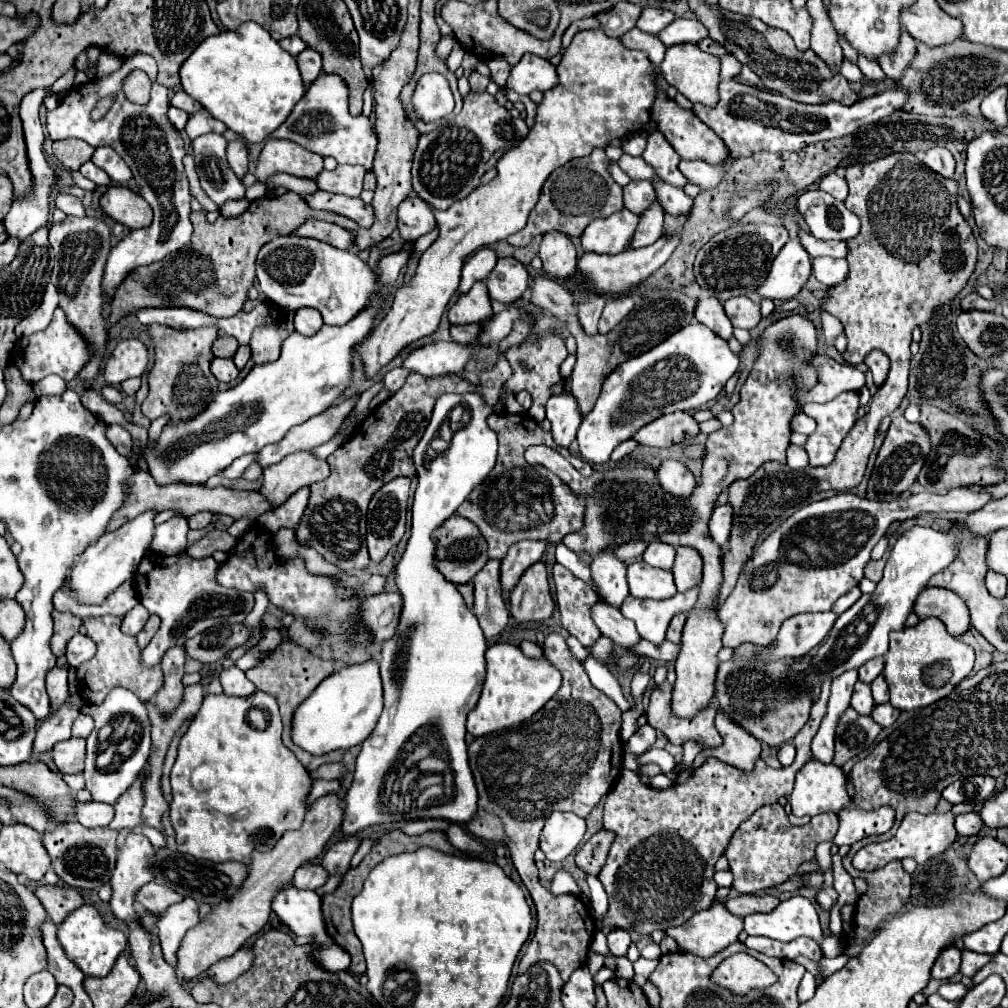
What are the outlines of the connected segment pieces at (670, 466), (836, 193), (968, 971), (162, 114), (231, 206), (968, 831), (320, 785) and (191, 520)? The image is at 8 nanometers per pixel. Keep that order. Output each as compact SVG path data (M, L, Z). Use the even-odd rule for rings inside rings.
M664 459L662 461L662 465L658 469L658 479L660 479L660 485L670 495L688 497L688 495L692 495L692 489L696 487L692 471L676 459Z
M836 171L828 173L828 175L822 179L820 189L822 189L822 191L826 191L826 193L830 193L832 197L836 197L836 199L840 199L840 201L844 201L844 199L846 199L846 195L848 195L846 179L844 179L844 177L840 177Z
M964 951L962 953L962 967L960 973L966 977L974 977L976 971L980 971L992 957L990 955L982 955L982 953L974 953L974 951Z
M136 53L134 57L126 59L122 67L110 75L104 75L98 81L88 81L86 85L74 85L68 95L62 97L60 105L54 111L46 111L46 131L52 141L56 139L82 139L92 147L110 145L112 149L122 155L122 159L128 163L128 167L134 173L134 181L138 185L138 193L150 203L154 209L154 221L146 229L130 231L108 255L104 277L102 277L102 291L104 301L108 303L114 297L116 287L128 277L130 271L156 263L164 259L170 253L176 253L180 247L184 247L192 237L192 223L190 223L190 191L188 191L188 179L184 173L182 157L184 141L180 133L172 127L172 123L166 117L170 103L168 103L168 89L164 85L156 83L156 61L150 55ZM140 69L148 73L152 79L152 97L148 105L134 105L126 99L122 91L124 79L134 71ZM116 93L116 101L112 103L110 111L100 121L90 121L92 107L106 95Z
M242 199L242 201L228 201L228 203L220 209L220 213L222 213L224 217L238 217L238 215L242 215L246 209L248 209L248 201L246 201L246 199Z
M962 813L962 815L956 817L956 831L962 837L978 835L982 827L984 827L984 823L982 823L982 819L980 819L978 813Z
M316 779L304 803L306 803L306 807L310 807L318 797L328 795L328 793L336 793L338 789L340 789L340 783L338 781L322 781L322 779Z
M208 511L196 513L196 515L188 517L188 527L190 529L204 529L210 525L210 519L212 519L212 513L208 513Z

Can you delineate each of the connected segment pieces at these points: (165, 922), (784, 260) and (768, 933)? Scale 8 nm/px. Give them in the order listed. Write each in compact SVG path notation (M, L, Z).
M186 897L180 903L174 903L172 907L168 907L168 911L164 911L158 917L158 937L162 943L162 951L164 951L164 959L176 967L176 955L174 951L180 947L180 941L184 939L186 931L196 927L196 923L200 921L198 917L198 903L190 897Z
M790 239L782 251L772 261L772 267L768 271L768 279L756 289L756 293L762 299L792 299L798 295L802 285L808 281L812 273L810 255L800 245L798 239Z
M794 895L786 901L782 901L776 909L772 909L770 913L752 913L752 915L746 915L744 917L744 931L748 935L756 935L756 937L770 937L770 939L776 939L776 941L792 941L796 937L810 937L814 941L820 943L822 947L822 953L824 957L838 957L844 947L842 947L842 935L824 935L822 929L820 929L820 921L818 921L818 913L814 909L814 905L802 897L802 895Z

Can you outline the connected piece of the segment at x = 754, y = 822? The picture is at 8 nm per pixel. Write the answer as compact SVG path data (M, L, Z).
M764 805L760 811L756 811L750 819L746 819L736 833L730 839L730 845L726 847L724 855L730 861L730 871L734 875L734 883L732 887L738 893L760 893L760 891L768 891L780 883L784 883L788 877L792 877L796 873L796 869L804 863L814 859L814 849L820 841L832 841L834 835L838 831L838 815L836 813L820 813L816 817L812 817L812 821L804 827L794 827L790 825L784 807L782 805Z

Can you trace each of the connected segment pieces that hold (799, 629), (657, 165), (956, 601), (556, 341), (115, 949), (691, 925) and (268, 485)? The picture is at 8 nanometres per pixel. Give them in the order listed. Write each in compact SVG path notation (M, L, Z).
M834 611L826 613L800 613L784 621L778 643L772 647L758 647L758 657L764 661L776 661L786 657L802 657L808 655L810 649L820 645L824 637L830 633L838 615Z
M654 131L648 135L648 145L642 157L648 165L654 167L656 175L662 181L680 189L688 183L688 179L678 171L678 161L680 161L678 153L672 149L672 145L666 141L666 137L660 131Z
M924 589L914 603L914 613L920 619L938 617L952 637L964 635L970 629L970 613L966 603L948 589Z
M548 333L548 335L542 335L538 337L534 343L528 343L528 341L522 341L522 343L516 343L512 347L506 349L506 359L512 367L512 379L508 379L502 387L502 393L520 393L520 391L528 391L532 395L532 419L536 419L538 423L544 421L544 405L546 401L552 397L552 387L562 381L560 377L560 365L562 361L566 359L568 351L566 351L566 345L564 345L564 339L556 333Z
M82 905L74 913L70 913L64 919L64 923L58 927L58 939L68 959L74 961L84 975L92 975L92 977L108 975L118 955L126 949L126 935L118 929L108 929L92 905Z
M714 901L712 907L698 911L680 927L666 929L666 935L670 935L680 949L706 959L732 945L740 931L742 919L726 911L724 903Z
M294 451L292 455L286 455L280 463L266 467L260 493L264 493L264 497L278 507L298 489L316 481L324 481L328 475L328 463L314 457L312 451Z

